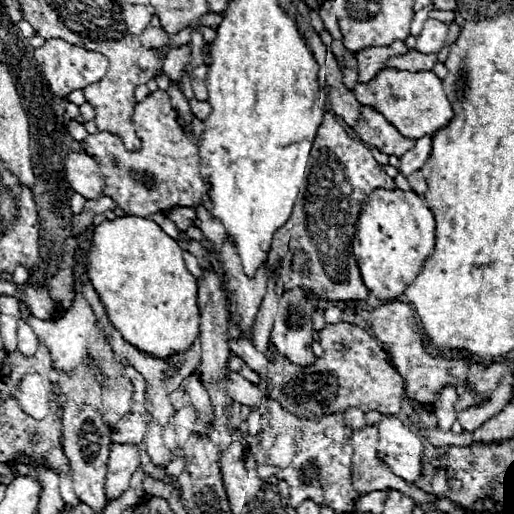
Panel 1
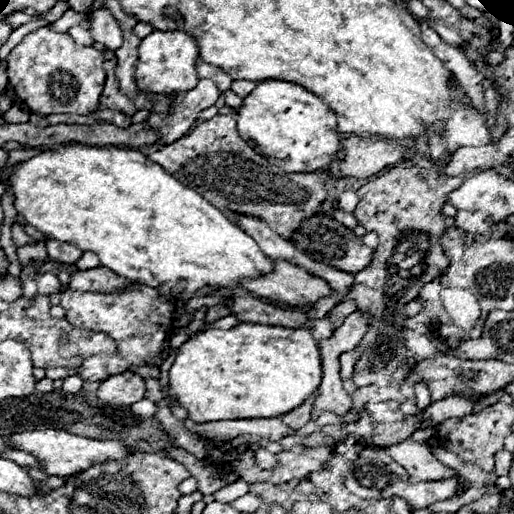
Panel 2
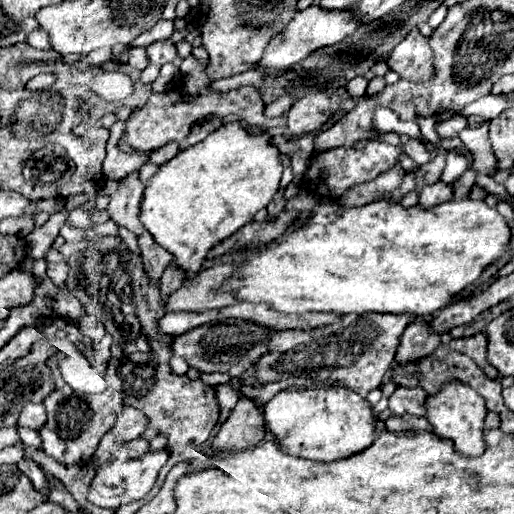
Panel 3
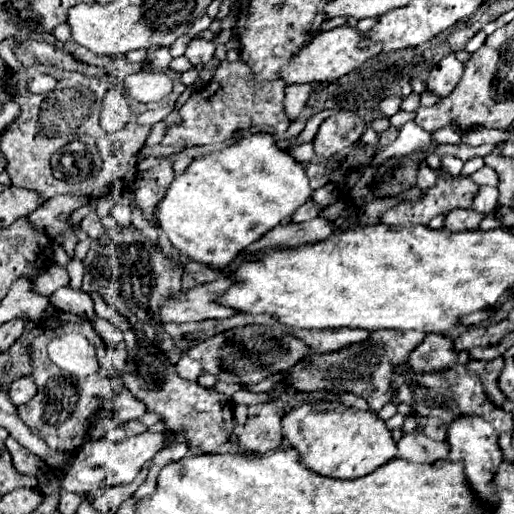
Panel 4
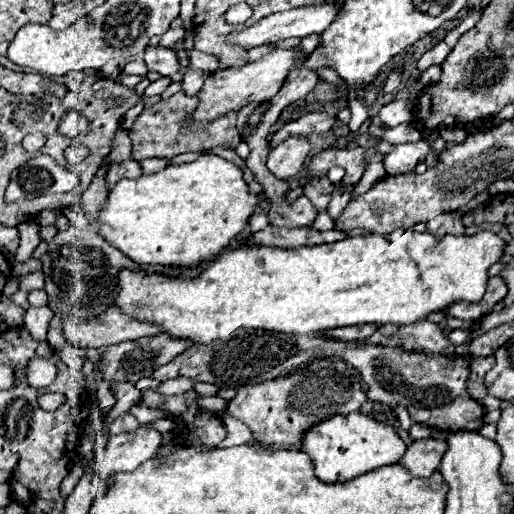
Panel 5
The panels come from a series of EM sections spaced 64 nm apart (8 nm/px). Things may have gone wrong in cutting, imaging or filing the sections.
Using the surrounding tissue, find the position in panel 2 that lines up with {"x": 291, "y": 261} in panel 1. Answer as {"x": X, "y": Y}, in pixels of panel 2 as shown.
{"x": 280, "y": 233}

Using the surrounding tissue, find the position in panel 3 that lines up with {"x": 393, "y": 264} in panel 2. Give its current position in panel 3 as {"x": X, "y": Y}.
{"x": 148, "y": 360}

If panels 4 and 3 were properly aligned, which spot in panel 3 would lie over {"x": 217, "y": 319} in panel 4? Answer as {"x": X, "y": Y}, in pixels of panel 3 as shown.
{"x": 200, "y": 312}

